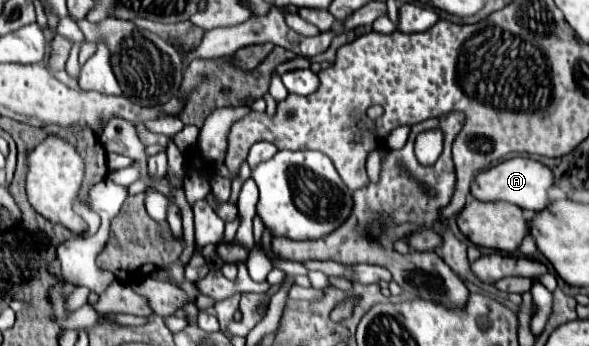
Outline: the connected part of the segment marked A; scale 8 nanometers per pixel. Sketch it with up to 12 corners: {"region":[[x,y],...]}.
{"region":[[512,157],[476,175],[478,201],[548,207],[552,169]]}

